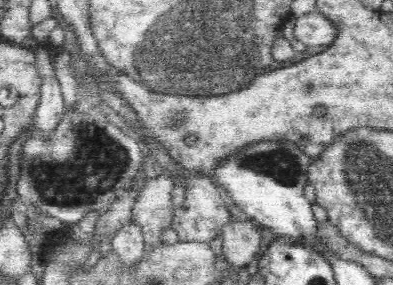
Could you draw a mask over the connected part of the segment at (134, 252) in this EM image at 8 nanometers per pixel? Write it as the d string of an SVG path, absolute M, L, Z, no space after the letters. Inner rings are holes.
M133 220L112 237L112 250L126 268L135 266L143 258L144 248L144 236Z

